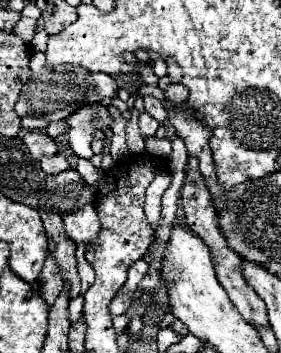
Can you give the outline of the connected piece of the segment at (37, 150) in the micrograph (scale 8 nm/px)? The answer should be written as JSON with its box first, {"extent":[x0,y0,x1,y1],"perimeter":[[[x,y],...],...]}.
{"extent":[22,131,58,159],"perimeter":[[[30,131],[22,137],[22,141],[30,149],[34,159],[42,159],[42,157],[50,157],[58,153],[54,139],[46,131]]]}

